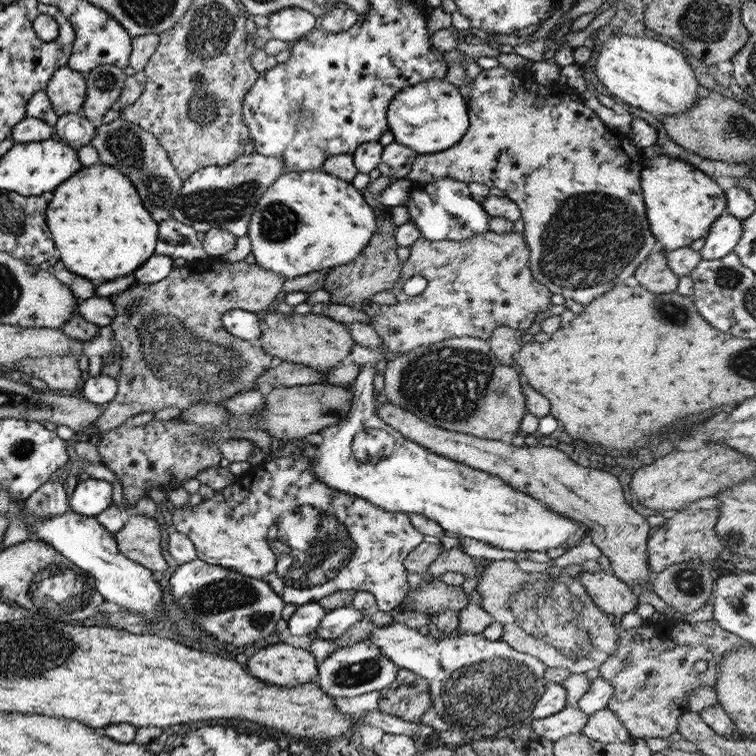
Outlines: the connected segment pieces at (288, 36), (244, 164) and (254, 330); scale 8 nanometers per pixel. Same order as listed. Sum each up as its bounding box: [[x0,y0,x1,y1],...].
[[265,7,315,43],[171,153,283,237],[221,309,261,344]]

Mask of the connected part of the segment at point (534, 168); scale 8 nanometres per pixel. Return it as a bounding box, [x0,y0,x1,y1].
[405,66,656,306]

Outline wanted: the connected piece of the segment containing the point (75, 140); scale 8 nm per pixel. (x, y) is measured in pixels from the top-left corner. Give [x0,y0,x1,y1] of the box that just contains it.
[52,112,94,151]

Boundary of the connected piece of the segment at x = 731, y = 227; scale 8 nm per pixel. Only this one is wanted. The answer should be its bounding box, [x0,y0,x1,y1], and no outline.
[700,212,742,260]

